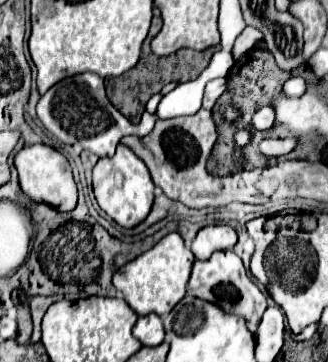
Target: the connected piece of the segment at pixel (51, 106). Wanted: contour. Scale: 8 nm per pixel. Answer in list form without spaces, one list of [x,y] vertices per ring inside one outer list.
[[[81,73],[81,75],[65,77],[59,83],[55,83],[39,99],[37,117],[43,123],[43,127],[51,135],[55,135],[61,143],[65,145],[79,143],[83,149],[95,153],[97,157],[111,157],[115,153],[115,147],[119,145],[119,139],[125,135],[145,137],[153,129],[157,119],[157,115],[145,113],[137,125],[131,123],[111,105],[111,101],[105,95],[105,83],[95,73]]]

